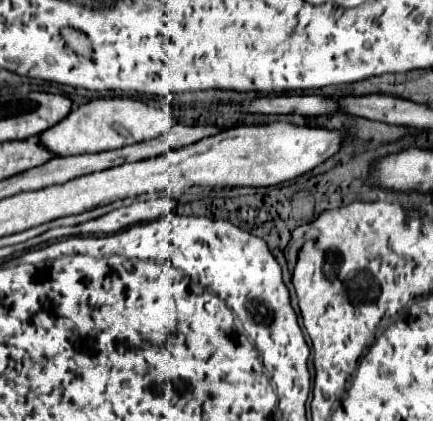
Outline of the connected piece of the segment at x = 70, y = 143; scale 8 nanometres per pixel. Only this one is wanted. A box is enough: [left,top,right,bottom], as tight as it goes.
[38,97,176,155]

